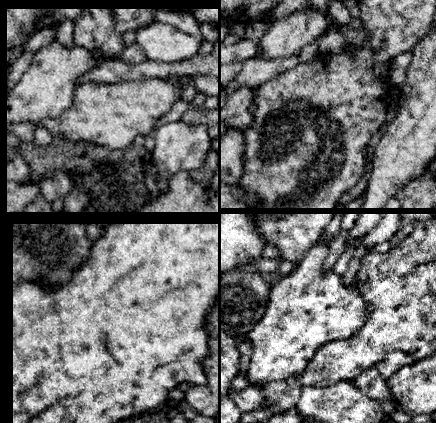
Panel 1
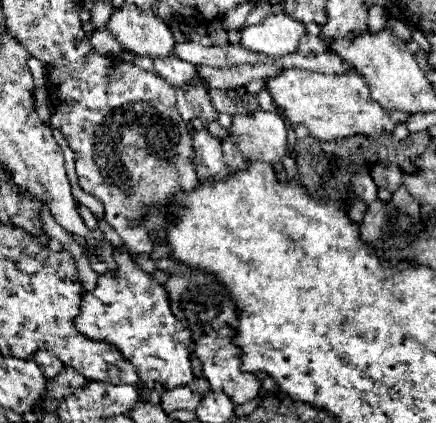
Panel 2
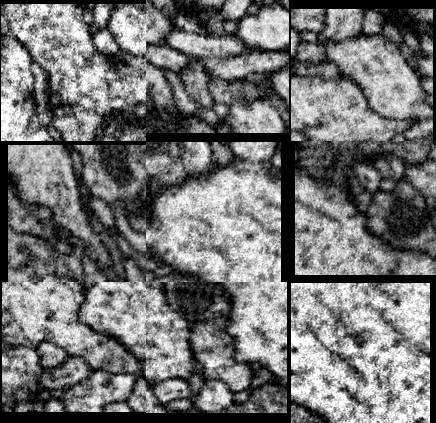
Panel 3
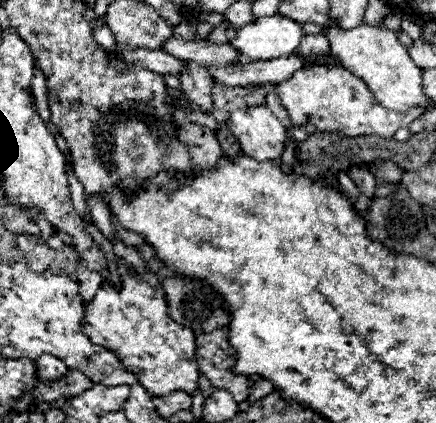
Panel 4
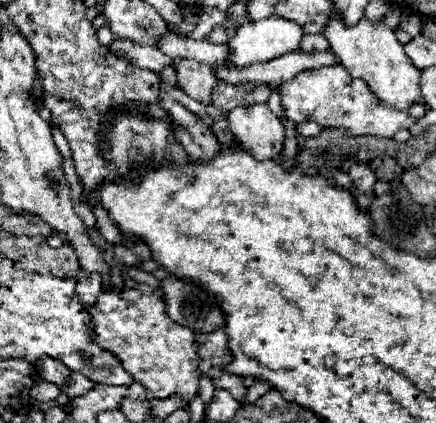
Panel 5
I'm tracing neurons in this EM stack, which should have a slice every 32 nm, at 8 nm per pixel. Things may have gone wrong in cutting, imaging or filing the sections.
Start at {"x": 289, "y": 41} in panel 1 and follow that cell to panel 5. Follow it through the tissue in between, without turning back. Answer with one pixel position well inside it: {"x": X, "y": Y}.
{"x": 130, "y": 19}

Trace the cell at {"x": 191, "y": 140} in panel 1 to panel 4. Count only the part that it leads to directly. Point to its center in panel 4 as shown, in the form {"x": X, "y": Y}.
{"x": 256, "y": 130}

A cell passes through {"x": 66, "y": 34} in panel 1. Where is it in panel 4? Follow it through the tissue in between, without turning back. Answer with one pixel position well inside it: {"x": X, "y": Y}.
{"x": 376, "y": 11}

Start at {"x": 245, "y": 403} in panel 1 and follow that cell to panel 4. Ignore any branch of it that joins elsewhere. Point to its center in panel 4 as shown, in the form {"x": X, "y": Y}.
{"x": 165, "y": 406}

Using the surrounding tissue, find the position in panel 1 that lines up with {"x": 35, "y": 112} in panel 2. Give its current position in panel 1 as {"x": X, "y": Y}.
{"x": 403, "y": 108}

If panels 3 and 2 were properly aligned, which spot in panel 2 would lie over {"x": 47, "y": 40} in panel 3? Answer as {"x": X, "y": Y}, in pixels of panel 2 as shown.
{"x": 46, "y": 37}

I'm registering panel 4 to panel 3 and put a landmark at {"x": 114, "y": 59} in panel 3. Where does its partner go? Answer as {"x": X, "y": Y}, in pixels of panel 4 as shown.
{"x": 113, "y": 56}

